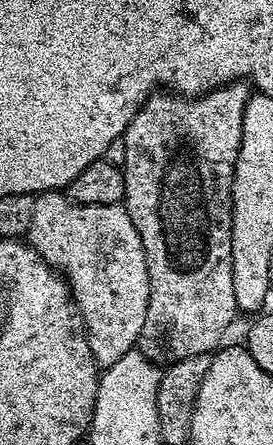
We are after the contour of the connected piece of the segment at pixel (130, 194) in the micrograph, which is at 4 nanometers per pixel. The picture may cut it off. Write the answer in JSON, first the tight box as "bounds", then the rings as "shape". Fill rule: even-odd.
{"bounds":[124,81,252,368],"shape":[[[245,81],[229,82],[206,94],[196,98],[179,96],[173,92],[155,92],[136,112],[136,116],[128,124],[124,135],[124,205],[128,216],[132,216],[132,224],[136,224],[136,232],[140,232],[140,244],[144,244],[144,256],[148,264],[148,280],[150,281],[150,295],[148,296],[148,316],[144,316],[144,328],[140,328],[137,350],[150,362],[158,363],[165,368],[172,362],[179,362],[188,356],[201,354],[213,355],[214,351],[223,345],[222,337],[226,329],[234,322],[234,314],[239,313],[236,304],[236,288],[234,287],[234,257],[232,256],[232,180],[238,159],[238,149],[242,139],[242,125],[244,124],[244,108],[248,104],[252,90]]]}

